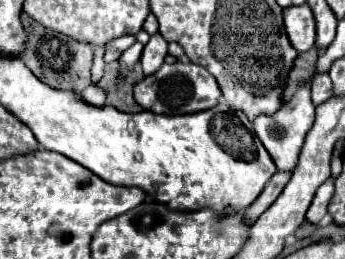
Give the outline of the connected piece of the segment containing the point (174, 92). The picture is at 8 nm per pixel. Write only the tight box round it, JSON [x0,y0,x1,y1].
[134,61,222,115]

